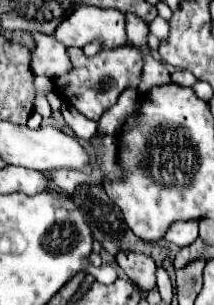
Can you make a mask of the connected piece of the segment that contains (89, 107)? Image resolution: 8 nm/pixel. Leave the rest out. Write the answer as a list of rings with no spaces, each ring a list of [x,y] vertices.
[[[131,45],[111,49],[111,51],[101,51],[91,59],[87,59],[81,49],[71,47],[69,57],[73,61],[73,69],[69,75],[59,77],[61,81],[65,81],[65,85],[59,89],[59,95],[63,101],[77,99],[77,111],[81,111],[87,119],[97,121],[101,117],[103,109],[109,109],[111,105],[115,105],[115,101],[123,93],[123,89],[127,89],[127,87],[137,89],[137,85],[139,85],[139,77],[141,77],[141,69],[143,69],[143,57]]]

